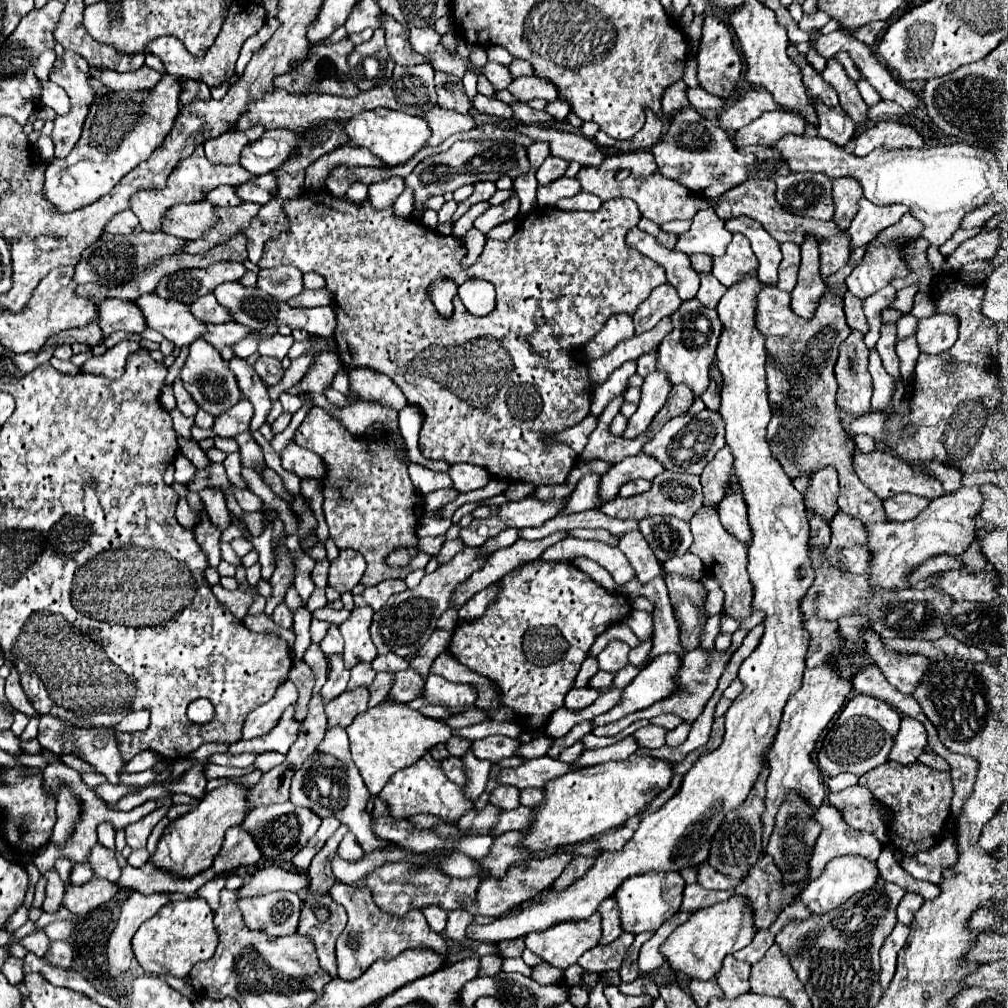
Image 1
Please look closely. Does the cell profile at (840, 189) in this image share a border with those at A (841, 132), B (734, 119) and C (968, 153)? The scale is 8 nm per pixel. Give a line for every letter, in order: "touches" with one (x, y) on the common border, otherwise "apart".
A: apart
B: apart
C: touches (855, 181)

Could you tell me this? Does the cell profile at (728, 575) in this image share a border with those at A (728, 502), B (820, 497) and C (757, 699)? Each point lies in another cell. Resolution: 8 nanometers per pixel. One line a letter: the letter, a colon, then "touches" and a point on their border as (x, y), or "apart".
A: touches (728, 530)
B: apart
C: touches (753, 586)

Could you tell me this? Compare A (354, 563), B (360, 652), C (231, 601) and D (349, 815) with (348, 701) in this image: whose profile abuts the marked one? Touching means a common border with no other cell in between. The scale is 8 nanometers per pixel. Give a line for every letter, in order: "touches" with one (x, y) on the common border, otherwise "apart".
A: apart
B: apart
C: apart
D: touches (337, 726)

